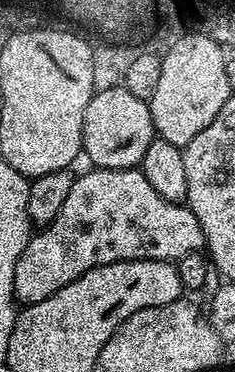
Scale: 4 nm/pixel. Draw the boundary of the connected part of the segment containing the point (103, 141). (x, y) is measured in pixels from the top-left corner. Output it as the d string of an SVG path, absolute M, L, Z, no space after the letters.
M123 85L94 93L90 98L84 112L82 148L85 157L90 157L97 169L132 170L141 167L144 152L148 152L148 144L152 144L155 137L147 99L132 96Z

